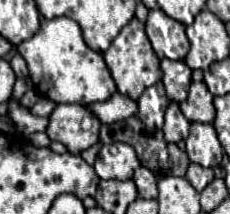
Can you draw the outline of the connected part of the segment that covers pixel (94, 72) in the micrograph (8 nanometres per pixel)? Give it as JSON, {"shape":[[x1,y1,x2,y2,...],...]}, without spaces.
{"shape":[[62,16,42,20,40,32,18,46,18,54,28,62,30,78,40,96,50,98,56,104,94,104,108,100,116,92,116,84,100,52,86,46,78,22]]}

